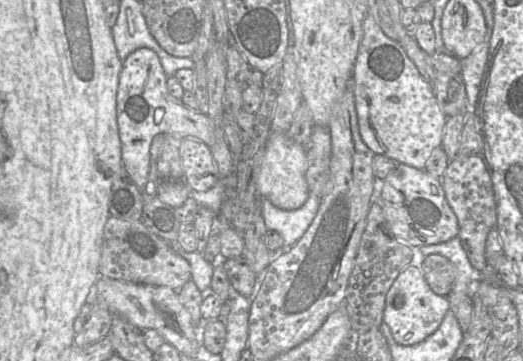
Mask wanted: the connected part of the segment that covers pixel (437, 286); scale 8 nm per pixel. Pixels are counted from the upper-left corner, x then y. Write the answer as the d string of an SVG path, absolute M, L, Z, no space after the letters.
M432 254L423 258L420 267L427 284L435 294L448 296L452 292L456 269L447 258Z

